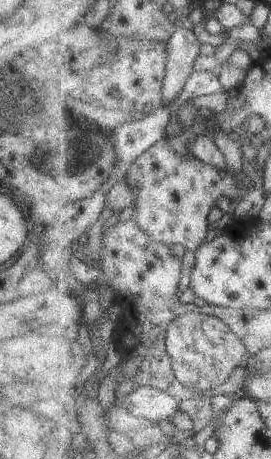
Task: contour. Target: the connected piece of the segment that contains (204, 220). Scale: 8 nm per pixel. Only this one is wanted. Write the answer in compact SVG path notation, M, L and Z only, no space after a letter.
M166 138L142 153L130 167L125 181L136 187L138 199L132 218L148 235L162 245L182 245L187 251L197 251L211 228L208 215L217 207L220 197L237 198L238 201L251 188L240 187L232 169L218 169L198 157L186 159L172 149Z

